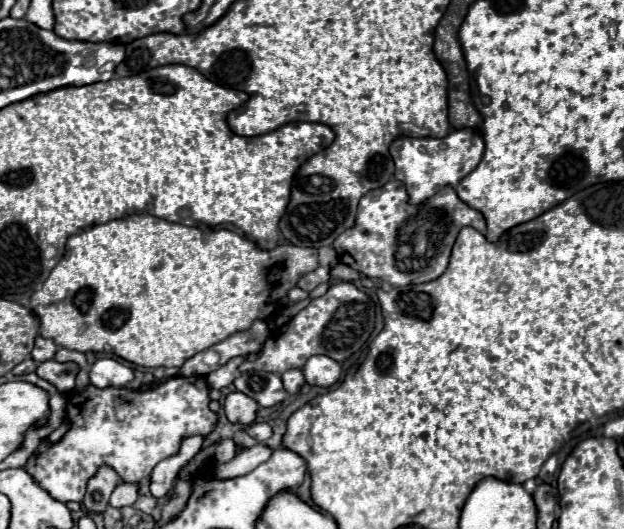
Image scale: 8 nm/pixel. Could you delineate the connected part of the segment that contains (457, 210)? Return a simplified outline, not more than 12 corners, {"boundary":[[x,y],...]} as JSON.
{"boundary":[[389,181],[333,241],[341,263],[393,287],[447,269],[483,215],[447,185],[411,205]]}

